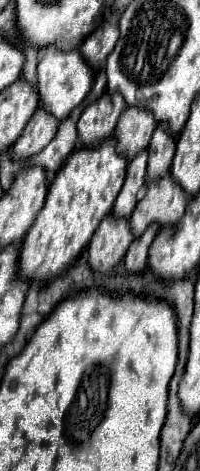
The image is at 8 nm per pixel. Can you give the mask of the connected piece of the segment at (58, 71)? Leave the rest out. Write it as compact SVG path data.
M49 47L43 51L37 65L37 93L41 107L47 109L53 117L57 117L59 121L67 119L69 113L85 99L91 85L93 85L93 71L81 57L79 49L59 51L55 47Z

